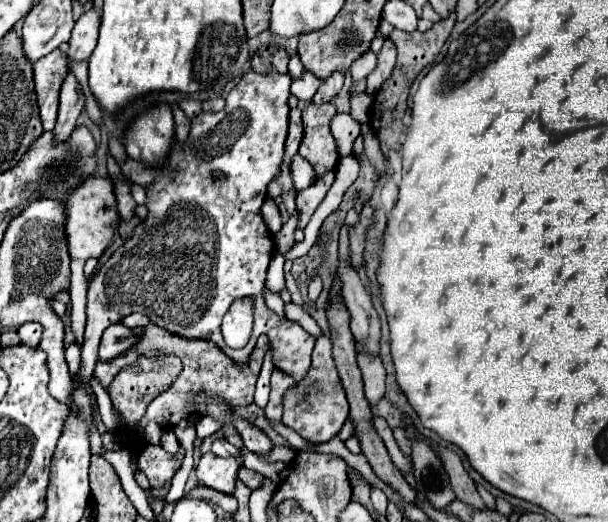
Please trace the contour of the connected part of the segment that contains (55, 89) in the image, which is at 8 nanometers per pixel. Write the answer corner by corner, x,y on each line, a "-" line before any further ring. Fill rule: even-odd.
54,49
46,57
42,57
38,63
34,63
32,69
34,69
34,83
36,83
42,125
46,131
50,131
56,125
60,85
68,73
66,55
60,49

